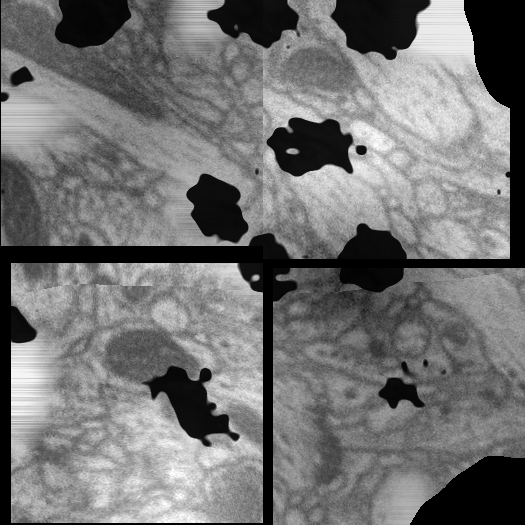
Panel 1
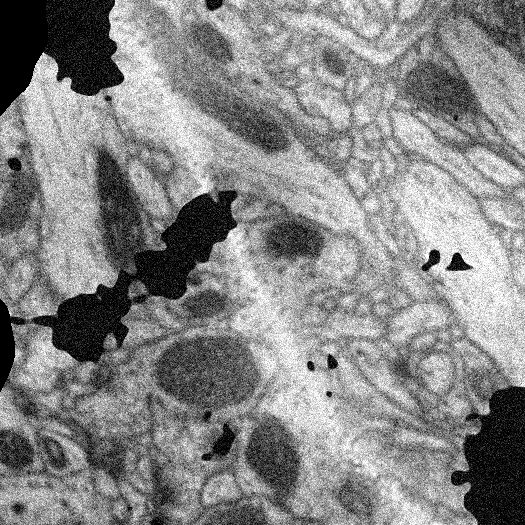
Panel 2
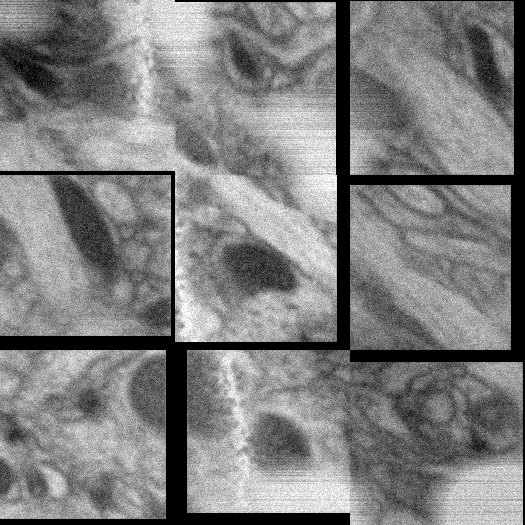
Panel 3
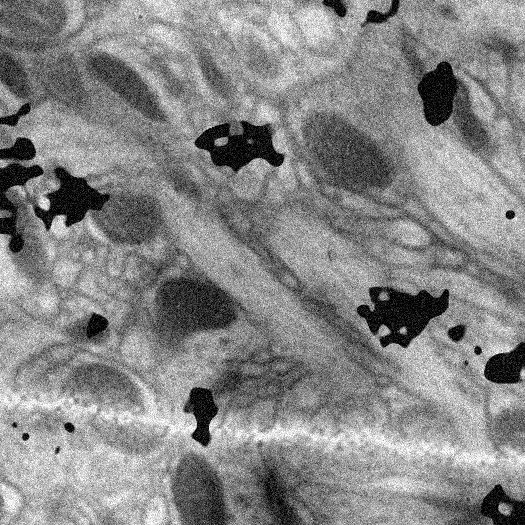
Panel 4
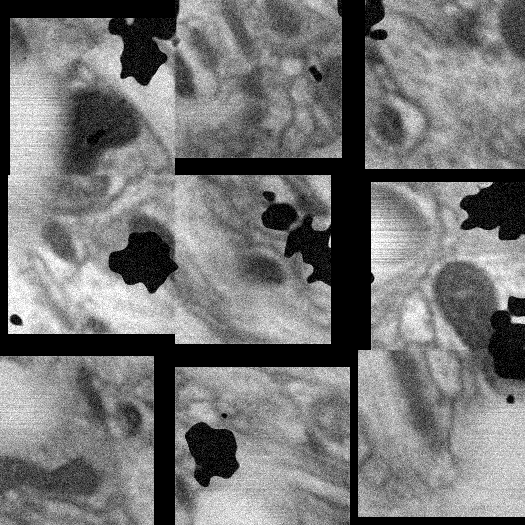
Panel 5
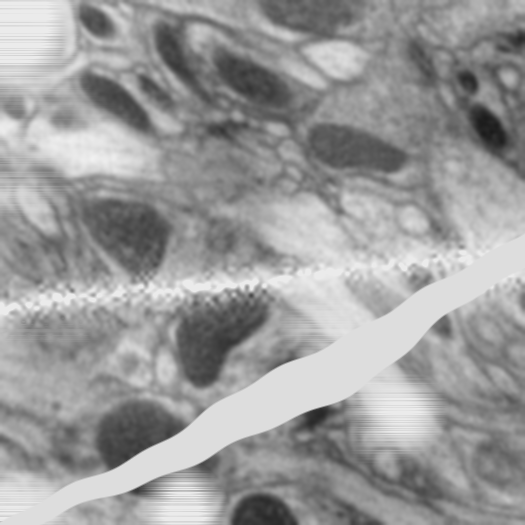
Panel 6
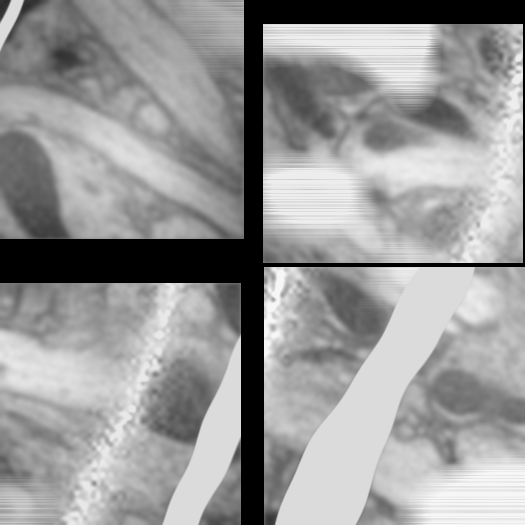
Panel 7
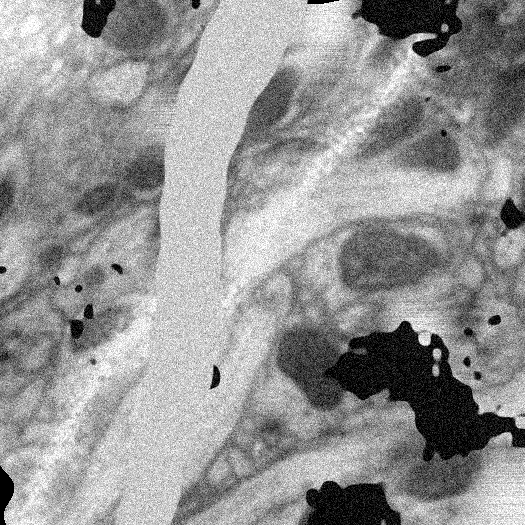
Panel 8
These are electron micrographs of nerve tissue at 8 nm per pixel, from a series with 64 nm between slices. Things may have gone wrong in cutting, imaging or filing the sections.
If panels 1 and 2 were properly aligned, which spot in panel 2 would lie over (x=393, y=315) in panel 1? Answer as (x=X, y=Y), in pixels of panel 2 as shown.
(x=422, y=341)

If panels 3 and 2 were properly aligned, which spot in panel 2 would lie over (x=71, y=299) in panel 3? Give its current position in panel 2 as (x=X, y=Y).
(x=85, y=276)

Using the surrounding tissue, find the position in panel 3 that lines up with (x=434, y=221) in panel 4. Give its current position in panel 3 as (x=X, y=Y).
(x=449, y=190)

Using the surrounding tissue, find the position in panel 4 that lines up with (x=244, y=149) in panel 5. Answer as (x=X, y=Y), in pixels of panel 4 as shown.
(x=226, y=181)

